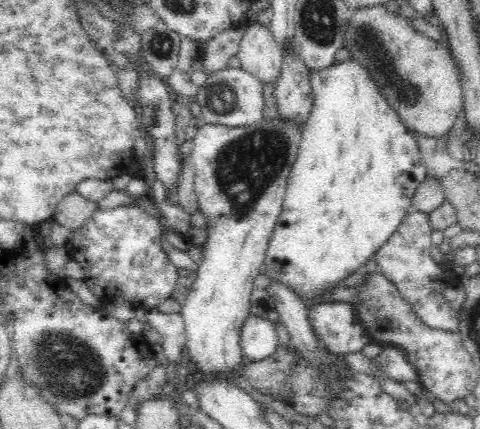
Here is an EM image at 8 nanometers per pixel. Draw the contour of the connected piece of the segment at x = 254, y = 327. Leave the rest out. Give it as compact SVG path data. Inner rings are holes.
M250 314L241 326L239 345L245 360L264 360L280 347L275 325L270 320Z

